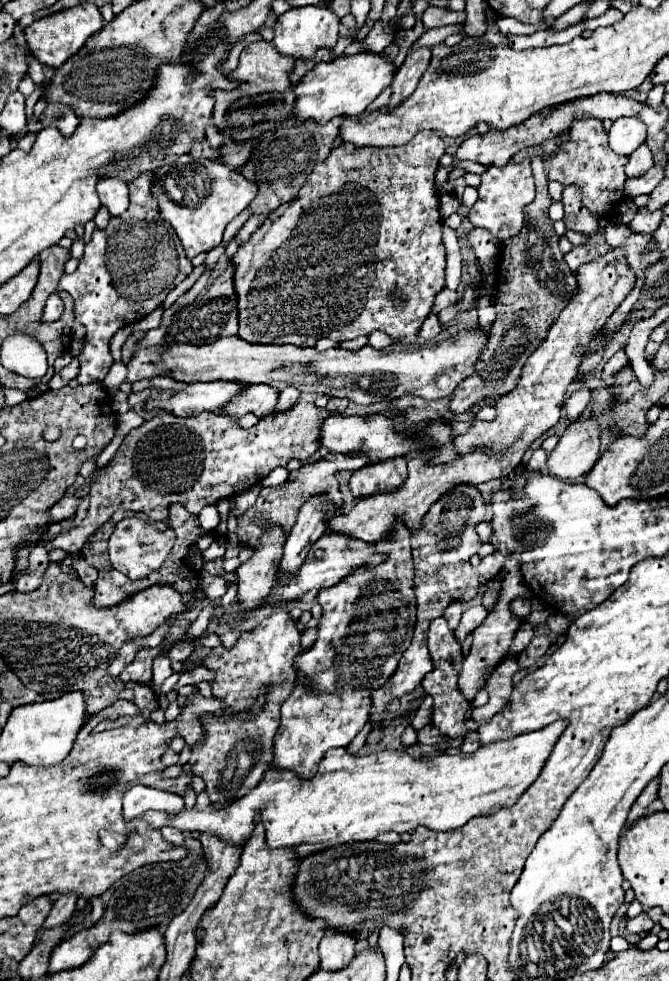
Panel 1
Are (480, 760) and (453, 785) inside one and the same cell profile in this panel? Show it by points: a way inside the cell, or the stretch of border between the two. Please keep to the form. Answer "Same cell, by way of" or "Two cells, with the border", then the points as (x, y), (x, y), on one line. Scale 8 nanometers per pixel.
Same cell, by way of (471, 776)

